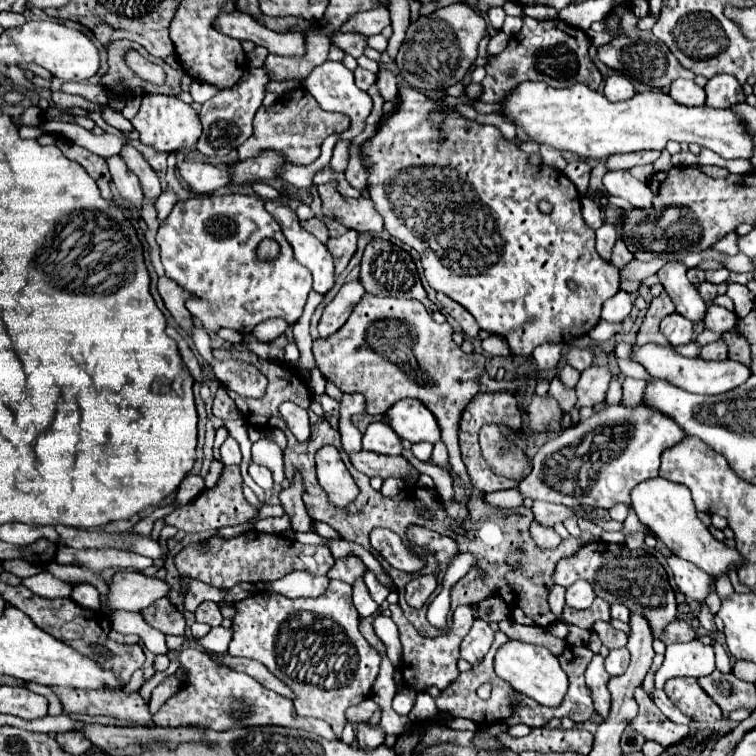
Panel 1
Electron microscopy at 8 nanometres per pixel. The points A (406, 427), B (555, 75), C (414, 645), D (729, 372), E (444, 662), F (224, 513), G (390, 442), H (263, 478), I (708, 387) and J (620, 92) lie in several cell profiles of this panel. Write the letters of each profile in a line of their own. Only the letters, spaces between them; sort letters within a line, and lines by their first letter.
A
B
C E
D I
F
G
H
J

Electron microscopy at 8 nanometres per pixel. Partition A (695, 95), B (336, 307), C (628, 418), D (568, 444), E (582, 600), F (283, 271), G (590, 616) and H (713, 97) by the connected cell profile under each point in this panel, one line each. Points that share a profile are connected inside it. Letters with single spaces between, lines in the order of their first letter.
A
B
C D
E
F
G
H

